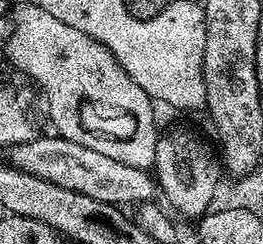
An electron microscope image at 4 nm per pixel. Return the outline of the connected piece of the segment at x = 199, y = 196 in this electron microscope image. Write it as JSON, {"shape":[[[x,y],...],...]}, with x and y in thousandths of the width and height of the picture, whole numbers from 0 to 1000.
{"shape":[[[646,545],[635,561],[631,549],[605,557],[578,705],[612,803],[616,791],[631,803],[627,836],[665,877],[696,873],[707,889],[749,898],[795,861],[806,807],[837,762],[837,730],[829,734],[837,660],[817,631],[814,643],[798,631],[795,602],[760,566],[734,561],[722,545]]]}

